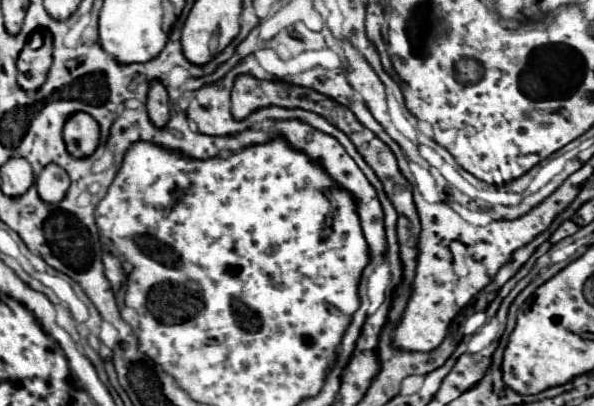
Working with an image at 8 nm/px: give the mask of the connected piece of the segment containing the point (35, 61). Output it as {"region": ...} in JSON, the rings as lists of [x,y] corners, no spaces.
{"region":[[[46,35],[40,49],[26,45],[18,57],[18,83],[26,91],[36,91],[46,79],[48,67],[52,63],[52,37]]]}

